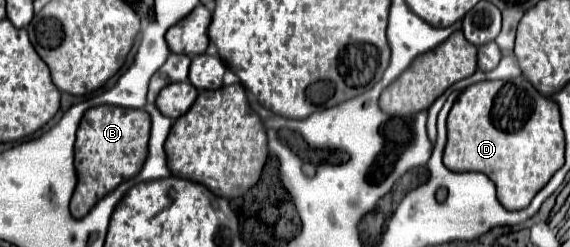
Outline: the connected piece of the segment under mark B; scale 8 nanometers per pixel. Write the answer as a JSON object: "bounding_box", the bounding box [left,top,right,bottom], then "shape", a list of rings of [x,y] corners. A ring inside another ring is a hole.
{"bounding_box":[71,105,151,219],"shape":[[[99,105],[91,107],[83,115],[75,143],[75,167],[79,179],[71,199],[71,215],[75,219],[85,217],[99,199],[103,199],[119,183],[135,177],[141,171],[147,159],[149,131],[151,131],[151,117],[143,109]]]}

